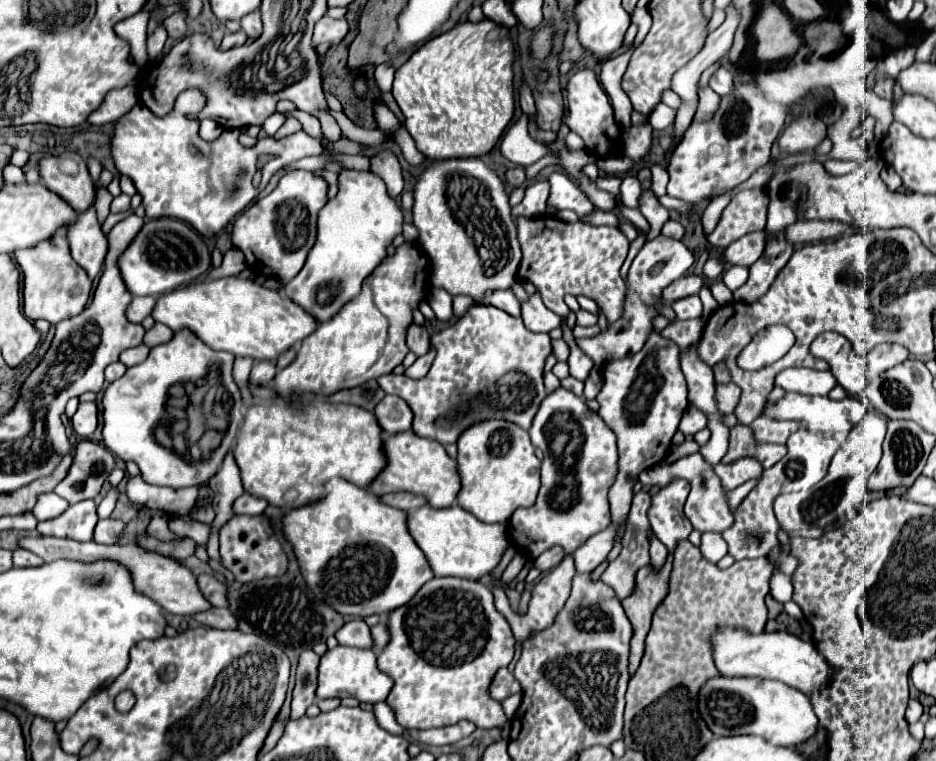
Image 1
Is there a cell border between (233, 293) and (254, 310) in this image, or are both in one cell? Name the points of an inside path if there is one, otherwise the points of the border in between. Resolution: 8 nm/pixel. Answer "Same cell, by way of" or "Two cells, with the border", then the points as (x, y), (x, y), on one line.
Same cell, by way of (254, 311)

